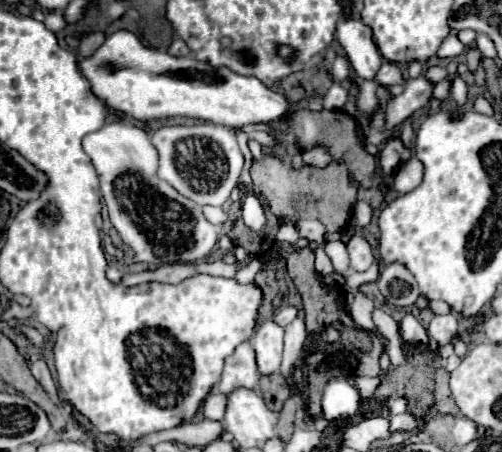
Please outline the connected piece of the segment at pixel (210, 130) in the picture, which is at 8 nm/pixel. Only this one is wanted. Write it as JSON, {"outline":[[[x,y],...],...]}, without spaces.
{"outline":[[[209,122],[161,126],[153,132],[151,144],[159,152],[159,178],[169,182],[179,194],[199,206],[223,206],[229,200],[243,170],[243,154],[239,154],[235,130]]]}

